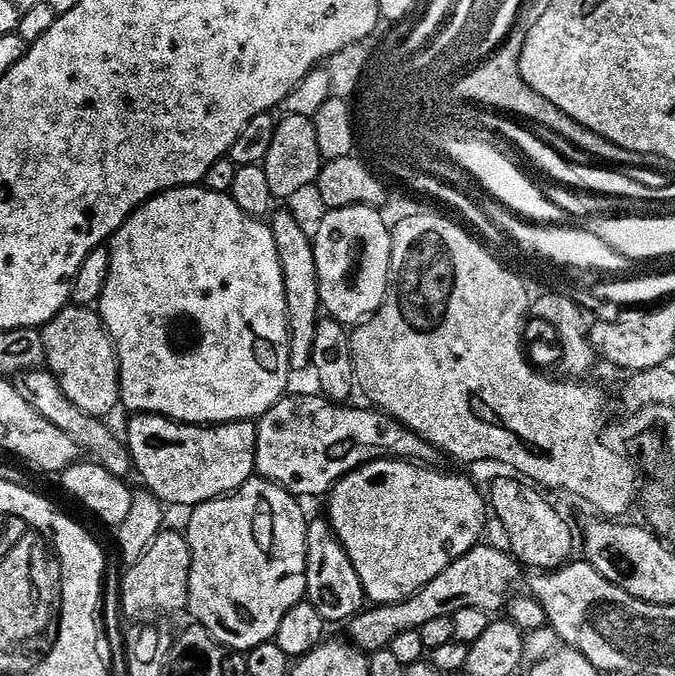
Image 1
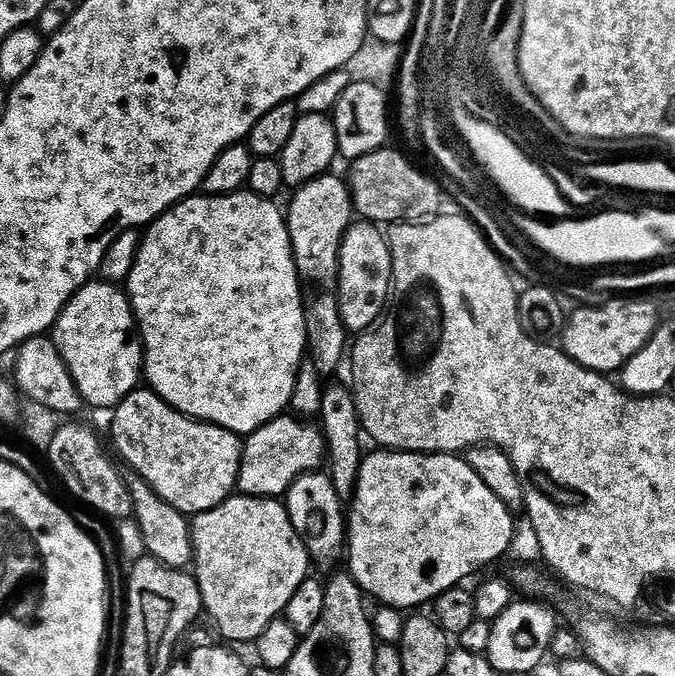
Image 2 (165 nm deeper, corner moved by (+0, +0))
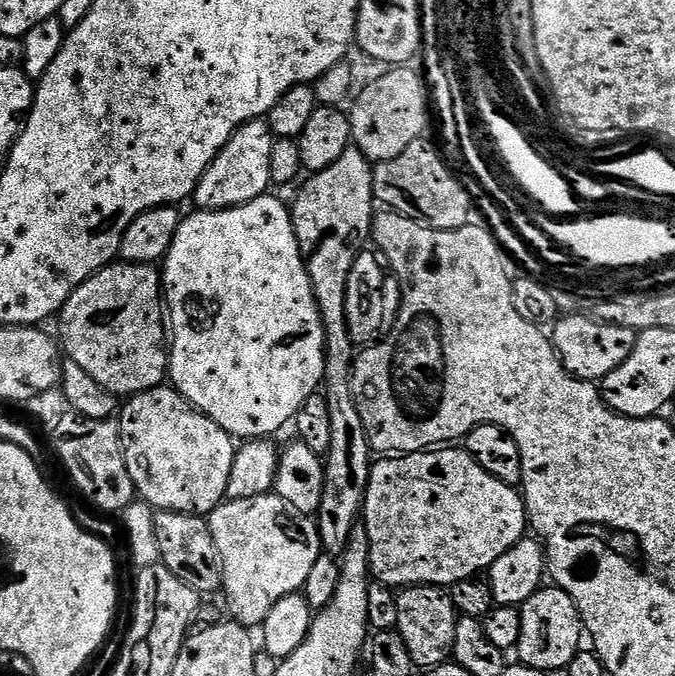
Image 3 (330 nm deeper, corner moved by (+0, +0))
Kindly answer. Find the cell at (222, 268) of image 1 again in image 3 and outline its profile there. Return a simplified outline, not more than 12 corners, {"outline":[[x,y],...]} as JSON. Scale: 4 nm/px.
{"outline":[[287,203],[192,210],[162,261],[171,387],[244,442],[321,391]]}

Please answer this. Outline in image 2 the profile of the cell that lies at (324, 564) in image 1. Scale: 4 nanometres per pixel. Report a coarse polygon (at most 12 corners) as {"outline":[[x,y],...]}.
{"outline":[[327,471],[302,473],[286,507],[313,565],[346,550],[346,508]]}

